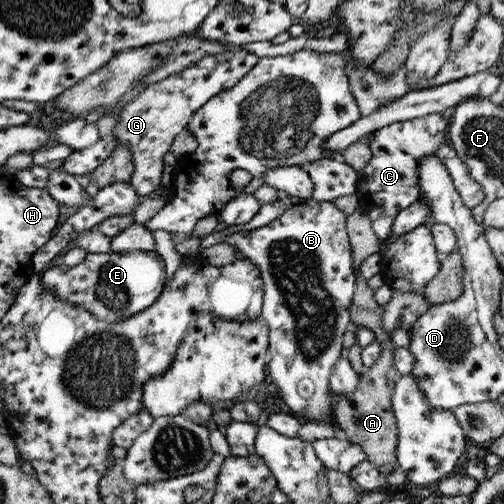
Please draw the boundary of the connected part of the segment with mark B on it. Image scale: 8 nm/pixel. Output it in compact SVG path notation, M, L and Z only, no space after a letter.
M307 199L297 203L275 220L249 231L224 236L221 242L241 252L259 271L263 294L260 316L269 330L266 367L289 412L303 422L331 421L329 373L337 357L345 352L343 332L350 323L349 305L354 293L354 270L346 232L346 216L332 202Z

